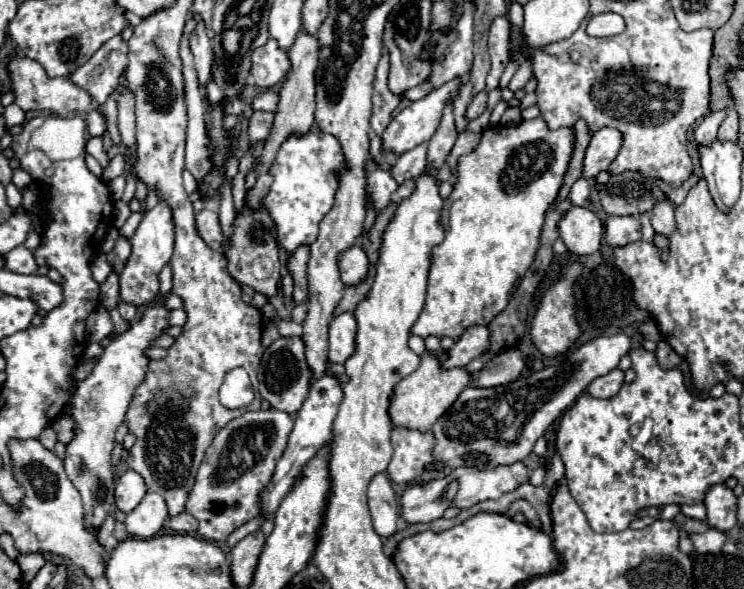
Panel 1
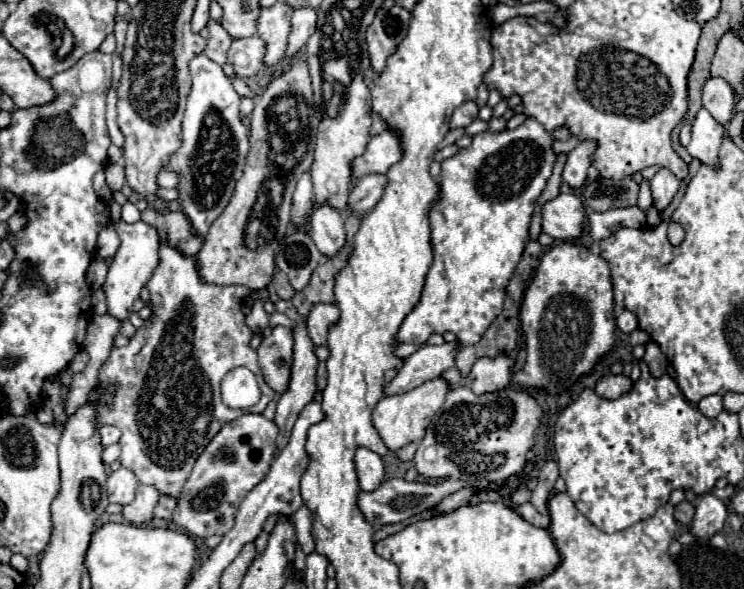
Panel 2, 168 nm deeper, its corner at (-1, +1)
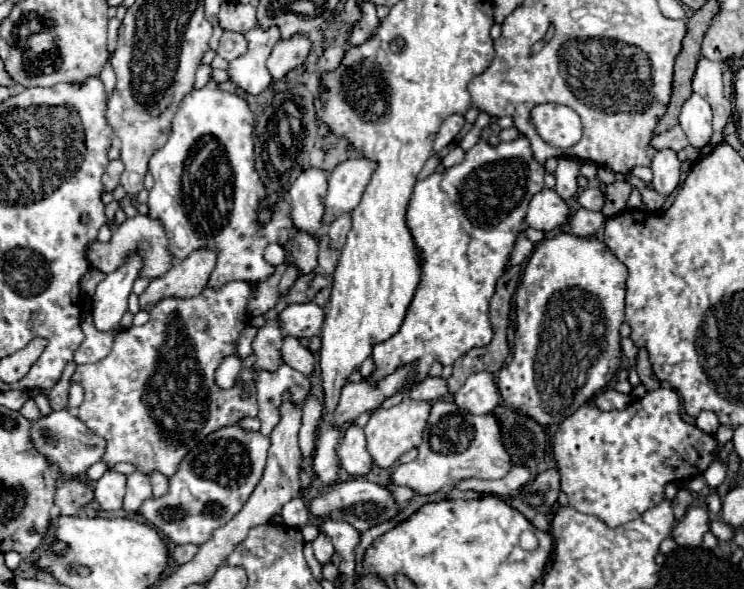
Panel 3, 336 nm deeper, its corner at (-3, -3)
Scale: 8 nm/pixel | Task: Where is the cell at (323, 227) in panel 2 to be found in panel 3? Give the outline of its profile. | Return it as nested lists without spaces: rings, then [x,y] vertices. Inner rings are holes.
[[[301,169],[299,177],[289,187],[291,215],[295,227],[309,227],[313,235],[321,231],[321,199],[325,199],[327,175],[321,169]]]

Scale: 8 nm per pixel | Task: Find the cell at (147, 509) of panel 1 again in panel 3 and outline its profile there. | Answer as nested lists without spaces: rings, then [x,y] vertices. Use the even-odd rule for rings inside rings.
[[[133,471],[131,475],[127,475],[127,493],[125,493],[125,499],[123,499],[123,509],[127,513],[137,513],[141,503],[145,499],[149,499],[153,493],[151,493],[151,483],[147,479],[145,473],[141,471]]]

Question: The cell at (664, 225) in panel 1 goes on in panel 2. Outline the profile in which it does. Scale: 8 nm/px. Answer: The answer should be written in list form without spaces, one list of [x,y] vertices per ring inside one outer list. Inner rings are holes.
[[[659,169],[657,175],[651,179],[651,195],[653,195],[653,205],[657,207],[659,213],[665,211],[665,207],[671,203],[679,189],[679,179],[671,175],[667,169]]]

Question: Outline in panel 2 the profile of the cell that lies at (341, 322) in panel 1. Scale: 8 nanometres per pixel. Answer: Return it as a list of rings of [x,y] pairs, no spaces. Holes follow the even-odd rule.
[[[315,305],[307,315],[307,329],[309,337],[315,345],[327,347],[327,335],[331,325],[339,321],[339,307],[337,305]]]

